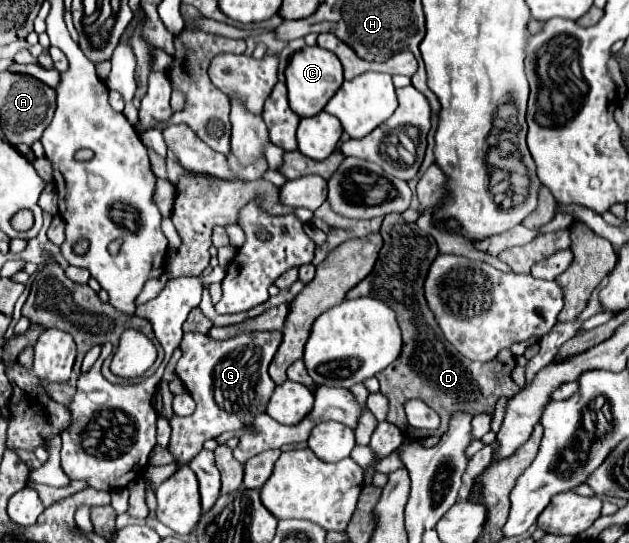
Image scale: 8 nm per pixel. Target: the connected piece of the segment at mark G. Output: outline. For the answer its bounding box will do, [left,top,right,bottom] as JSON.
[168,331,282,465]

